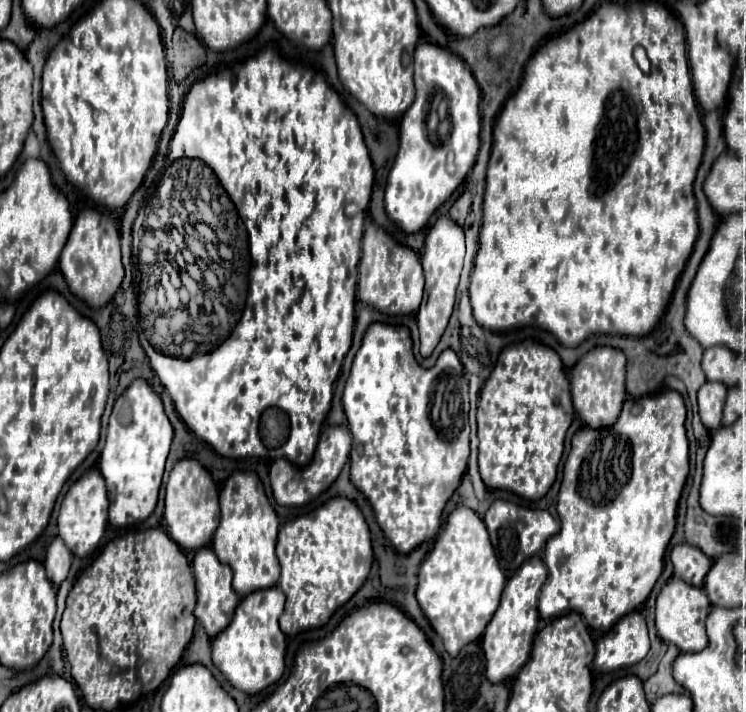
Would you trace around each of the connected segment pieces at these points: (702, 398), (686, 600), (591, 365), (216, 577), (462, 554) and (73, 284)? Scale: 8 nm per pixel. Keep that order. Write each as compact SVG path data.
M707 381L699 389L697 397L699 397L699 417L701 417L703 427L707 427L709 431L717 431L721 427L721 419L723 419L727 387L721 383Z
M669 579L667 585L661 589L657 597L657 609L655 609L655 625L657 633L665 643L675 645L681 653L697 653L705 649L707 645L707 633L705 633L705 619L711 611L711 603L705 597L703 589L691 587L681 579Z
M597 347L589 351L571 371L573 407L581 421L591 429L607 429L617 421L625 401L625 355L613 347Z
M211 547L199 549L193 559L193 575L195 575L195 589L197 589L197 607L195 607L195 617L201 621L205 627L209 639L213 639L213 633L221 633L225 625L229 625L229 617L233 617L233 609L237 607L237 593L233 593L231 579L233 573L229 565L221 565L211 551Z
M463 505L457 507L449 515L445 529L437 535L431 553L421 563L417 583L419 607L443 639L451 657L457 657L467 643L477 641L485 633L485 627L501 601L503 587L505 575L497 565L483 519Z
M85 209L75 219L75 225L59 259L59 269L75 297L83 299L93 309L105 307L119 291L125 275L121 265L121 243L115 221L99 215L93 209Z

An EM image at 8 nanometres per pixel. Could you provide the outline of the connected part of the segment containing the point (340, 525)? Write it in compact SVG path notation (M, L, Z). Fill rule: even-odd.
M335 497L327 501L323 507L311 511L309 515L287 521L281 527L277 539L277 557L281 567L279 589L287 597L285 613L281 615L279 625L285 635L297 635L301 631L323 627L331 619L331 615L359 591L373 563L371 533L359 507L347 497Z

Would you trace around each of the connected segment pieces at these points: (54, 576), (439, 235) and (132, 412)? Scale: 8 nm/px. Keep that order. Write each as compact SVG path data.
M55 537L47 549L47 559L45 559L45 569L47 569L47 579L59 587L67 575L69 575L69 567L71 567L71 559L73 555L69 553L69 549L65 547L65 543Z
M439 217L437 223L427 233L425 249L421 253L421 265L425 273L425 293L423 293L423 303L417 311L417 325L419 325L419 335L421 335L423 357L431 357L443 331L447 329L449 317L455 307L455 293L459 285L459 275L463 269L463 257L465 257L463 229L449 217Z
M133 381L133 385L115 401L107 443L99 459L99 473L103 475L109 493L111 525L127 527L145 521L155 511L171 439L173 427L163 411L161 397L147 385L147 381Z

